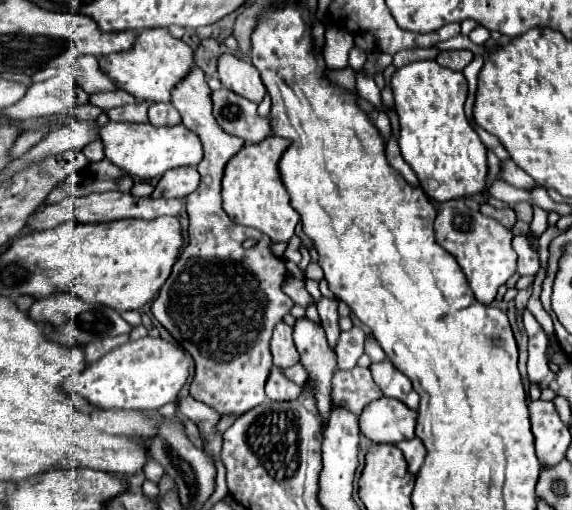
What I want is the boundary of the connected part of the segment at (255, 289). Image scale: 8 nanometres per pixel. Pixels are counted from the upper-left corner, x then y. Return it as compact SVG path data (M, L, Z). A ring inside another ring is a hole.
M194 68L176 88L172 96L174 108L182 116L182 124L190 130L194 130L204 146L204 158L198 164L198 172L202 176L200 186L196 192L192 192L186 198L186 212L190 218L188 226L188 244L184 252L180 254L178 262L172 268L170 278L160 288L158 298L152 302L152 314L156 320L178 340L178 344L188 350L196 364L196 374L190 384L190 396L208 404L220 414L244 414L252 410L254 406L264 402L264 384L266 376L272 368L272 354L270 354L270 336L272 330L286 314L290 314L294 302L290 296L284 294L282 284L286 280L286 266L284 262L272 252L272 240L268 236L262 236L262 232L254 228L246 228L240 224L232 224L230 216L226 216L222 208L222 174L228 160L244 146L244 140L238 136L226 134L222 128L218 128L218 122L212 114L212 102L210 102L212 90L208 88L204 80L204 72L200 68ZM246 238L256 238L258 246L252 250L244 250L242 242Z

